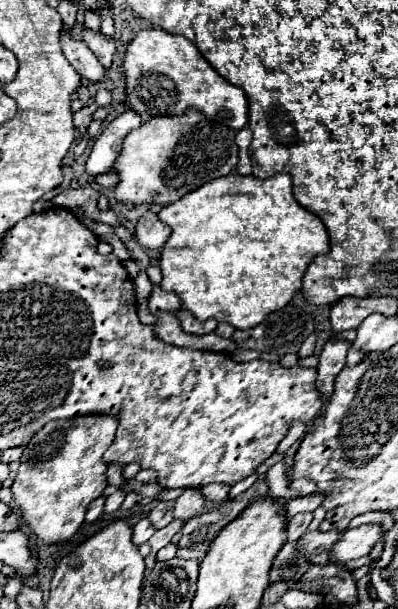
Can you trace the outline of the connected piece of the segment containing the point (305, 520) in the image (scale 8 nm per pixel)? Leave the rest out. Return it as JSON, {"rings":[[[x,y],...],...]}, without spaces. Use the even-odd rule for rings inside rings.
{"rings":[[[297,514],[297,516],[293,516],[289,520],[289,524],[287,524],[287,540],[289,542],[297,542],[299,536],[303,536],[307,532],[307,528],[311,524],[311,518],[313,518],[311,514]]]}

